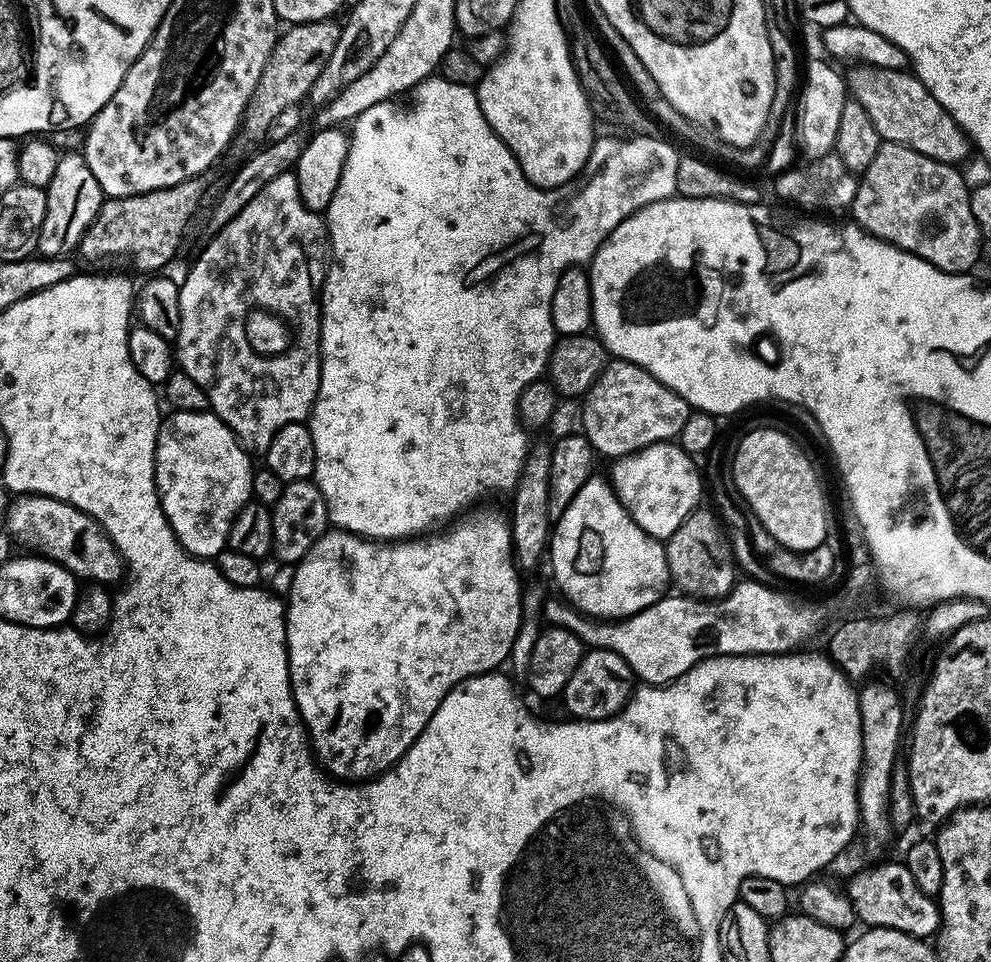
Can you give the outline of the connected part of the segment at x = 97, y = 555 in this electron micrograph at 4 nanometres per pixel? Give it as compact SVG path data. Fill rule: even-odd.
M20 494L9 503L6 519L9 537L16 539L17 536L22 543L33 544L36 547L33 549L70 570L81 581L112 586L119 576L121 579L125 575L124 560L106 530L90 514L78 510L65 500L56 500L52 496Z

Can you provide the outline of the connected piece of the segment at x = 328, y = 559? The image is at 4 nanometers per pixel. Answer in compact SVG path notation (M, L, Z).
M479 508L461 515L443 530L407 540L385 542L355 536L353 532L329 530L318 538L318 542L314 542L312 549L295 565L293 572L296 573L292 576L292 585L288 588L288 596L286 595L284 617L284 640L288 643L288 677L292 683L296 709L300 711L300 720L304 724L304 731L308 733L313 757L329 777L340 782L360 782L391 768L422 734L448 691L457 688L471 676L497 671L501 667L500 663L504 664L509 659L515 636L519 632L522 593L522 585L516 577L518 565L512 551L512 526L509 517L505 513L503 516L498 509Z

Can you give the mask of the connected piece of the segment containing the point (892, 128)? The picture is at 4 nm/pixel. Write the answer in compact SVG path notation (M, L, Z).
M863 62L849 68L852 69L847 69L846 83L851 99L857 100L862 109L866 110L866 114L870 116L870 120L877 128L881 141L889 144L901 144L918 154L926 154L926 158L934 158L938 162L953 166L959 165L961 163L959 160L967 158L968 148L970 152L970 141L967 134L960 129L958 122L954 122L954 118L949 112L940 105L938 98L934 98L934 94L930 94L930 90L926 90L923 82L911 71L898 68L879 68Z

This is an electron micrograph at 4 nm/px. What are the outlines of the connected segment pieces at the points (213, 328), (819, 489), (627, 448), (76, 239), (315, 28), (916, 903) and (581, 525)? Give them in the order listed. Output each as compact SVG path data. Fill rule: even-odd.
M289 170L278 174L278 178L274 178L274 182L269 182L268 185L262 186L262 190L258 190L258 194L254 194L254 198L250 198L250 202L246 202L246 206L242 206L240 213L221 232L215 233L211 239L212 241L201 250L200 257L193 262L192 269L188 272L188 277L182 280L180 284L180 329L174 341L174 356L178 361L179 371L190 374L190 378L194 378L194 382L198 382L198 386L202 386L202 390L206 390L211 411L215 412L216 417L236 435L236 439L244 445L245 449L252 454L257 454L256 452L264 454L267 453L270 442L278 434L278 430L282 430L282 426L298 424L307 421L311 417L312 407L318 394L318 386L320 385L320 346L314 346L314 336L320 336L320 296L312 296L308 292L312 292L314 288L323 288L324 286L326 253L330 248L326 220L321 213L312 212L304 205L302 198L298 194L295 171ZM286 298L290 300L288 304L284 304L284 306L290 306L290 314L288 316L294 318L298 314L298 310L300 312L304 310L304 314L298 314L298 316L310 316L310 320L304 318L304 322L296 324L298 326L298 344L296 344L296 348L294 350L288 348L288 350L284 350L284 354L268 354L264 350L258 350L252 344L250 334L248 334L250 306L264 302L270 308L284 310L282 302Z
M756 428L753 432L746 433L736 448L736 457L733 460L731 457L730 480L742 500L744 495L743 503L750 509L751 515L757 516L762 526L782 546L795 552L805 552L814 550L814 546L829 539L828 504L824 501L824 488L820 485L820 476L816 473L811 458L786 433L779 432L776 428Z
M613 359L605 363L600 377L583 397L584 428L592 447L601 457L619 458L651 444L672 442L686 426L690 406L673 388L668 388L644 368L628 360Z
M65 151L61 155L54 178L49 182L46 191L48 194L46 218L42 218L35 251L44 258L68 256L79 249L80 240L94 222L106 197L98 186L98 178L90 174L90 166L86 166L83 155L79 151L68 153Z
M335 19L315 20L285 27L285 32L283 29L244 110L242 136L244 134L248 140L263 141L270 126L274 126L274 118L278 118L278 114L282 114L286 106L297 106L307 101L309 90L314 82L318 82L322 70L326 70L326 62L330 62L334 46L338 46L341 25L336 23Z
M902 862L896 864L876 864L865 872L860 872L846 884L848 897L856 911L856 919L864 926L873 928L893 928L917 938L935 937L942 921L940 905L933 897L918 890L918 882Z
M594 474L578 490L574 502L566 506L560 519L555 521L550 537L550 560L552 556L552 576L558 587L564 591L563 597L578 611L601 620L622 620L635 612L646 610L658 602L670 588L668 562L664 544L656 540L624 508L624 503L616 496L611 483L600 474Z

